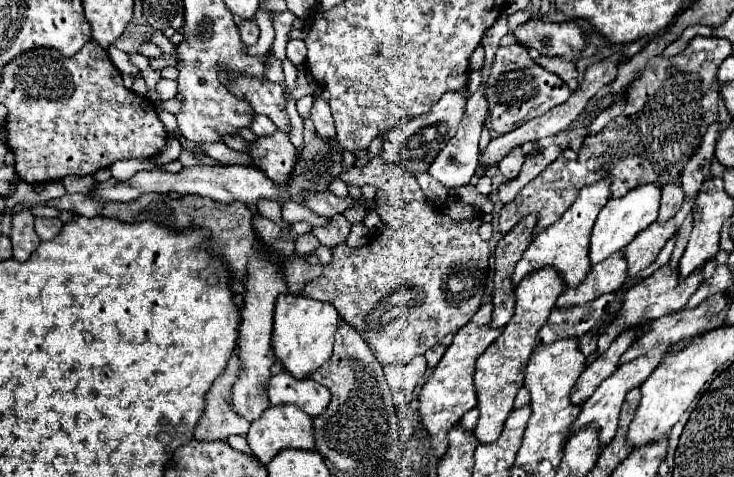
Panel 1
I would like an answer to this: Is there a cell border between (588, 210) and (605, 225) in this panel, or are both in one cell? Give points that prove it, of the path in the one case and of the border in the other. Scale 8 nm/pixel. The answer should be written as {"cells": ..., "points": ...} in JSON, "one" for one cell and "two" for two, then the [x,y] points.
{"cells":"two","points":[[591,265],[588,258],[591,231],[594,227],[594,224],[596,223],[600,210],[608,203],[608,200],[610,200],[611,197]]}

